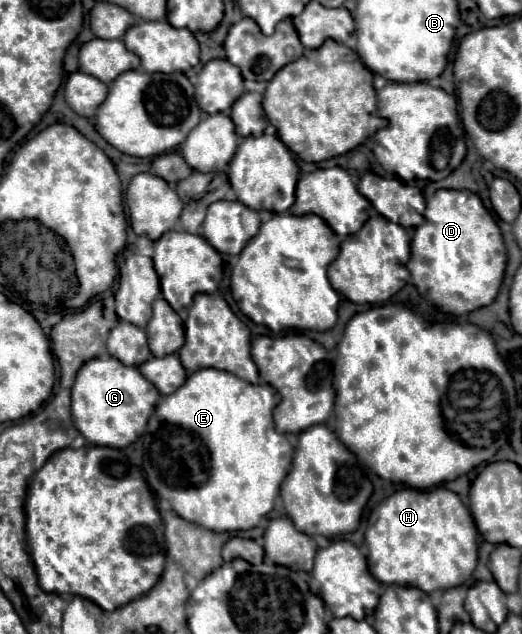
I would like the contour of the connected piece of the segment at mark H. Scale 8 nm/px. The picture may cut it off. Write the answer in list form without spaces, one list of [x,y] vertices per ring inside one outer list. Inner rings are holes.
[[[435,487],[435,489],[401,489],[381,501],[373,510],[365,531],[368,548],[368,568],[380,583],[385,585],[413,585],[425,593],[437,589],[451,589],[465,583],[477,567],[477,529],[469,509],[463,505],[457,493]]]

